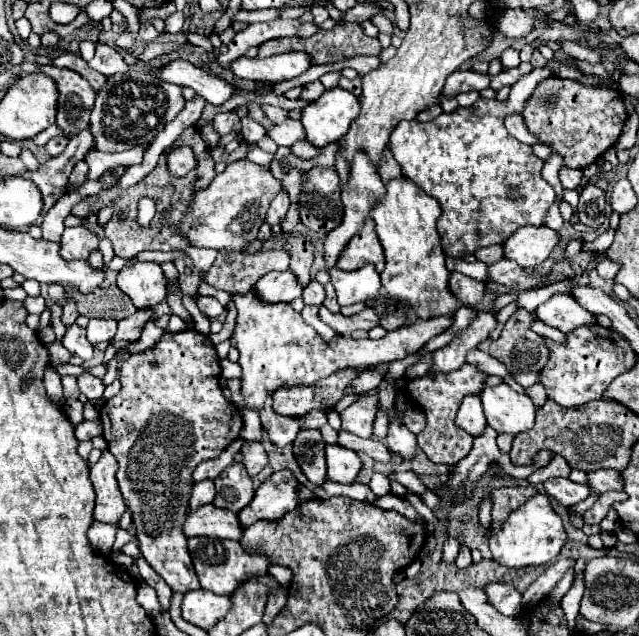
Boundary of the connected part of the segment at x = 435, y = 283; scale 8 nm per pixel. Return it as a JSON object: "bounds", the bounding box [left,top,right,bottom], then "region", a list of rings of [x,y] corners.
{"bounds":[370,176,462,318],"region":[[[406,176],[394,178],[386,184],[386,194],[370,210],[370,218],[376,222],[376,234],[384,246],[386,268],[382,270],[382,286],[396,302],[412,308],[418,318],[450,316],[462,304],[454,300],[448,290],[448,268],[444,266],[444,250],[438,240],[436,222],[440,218],[440,204],[428,196]]]}

